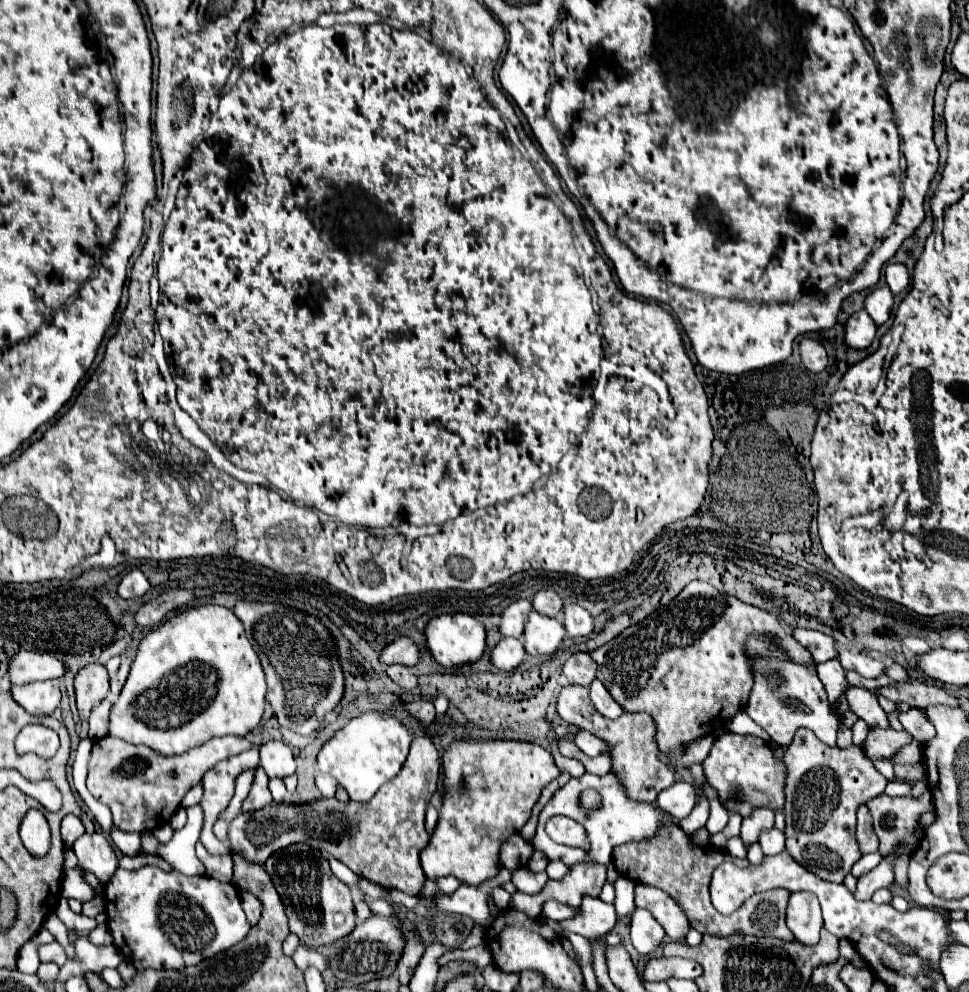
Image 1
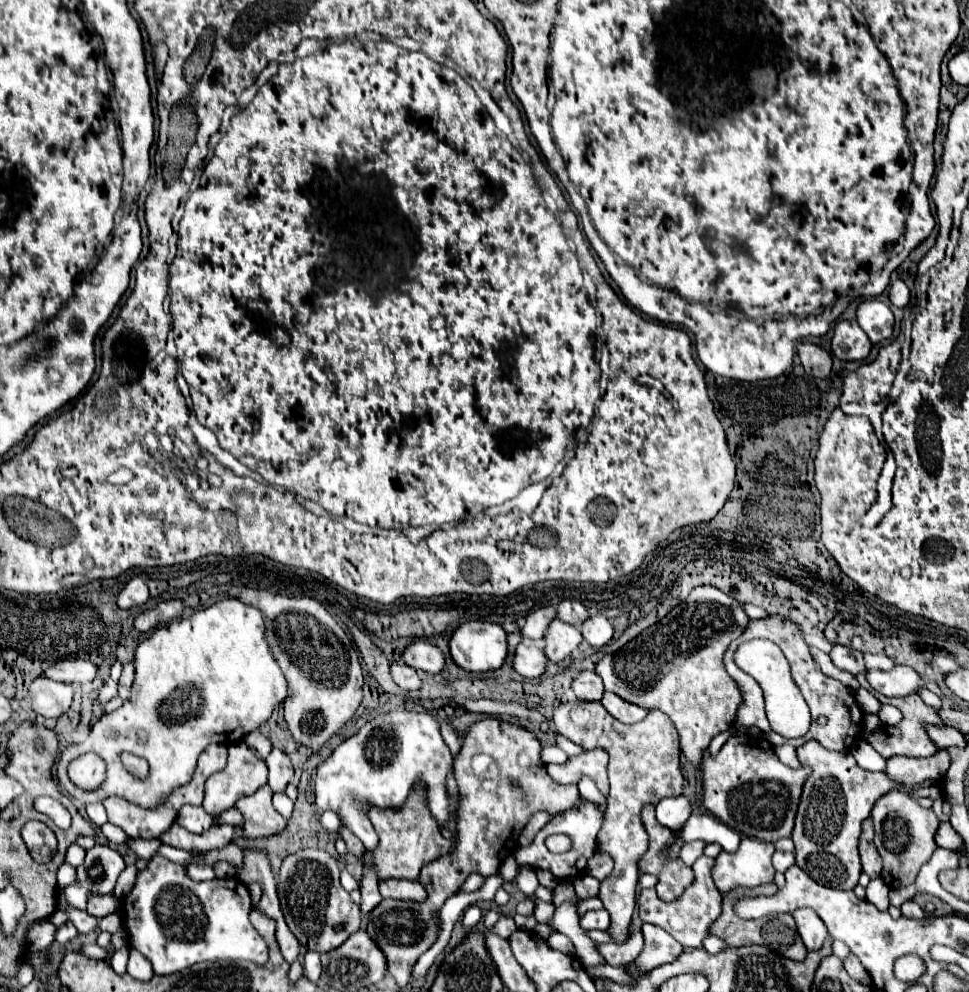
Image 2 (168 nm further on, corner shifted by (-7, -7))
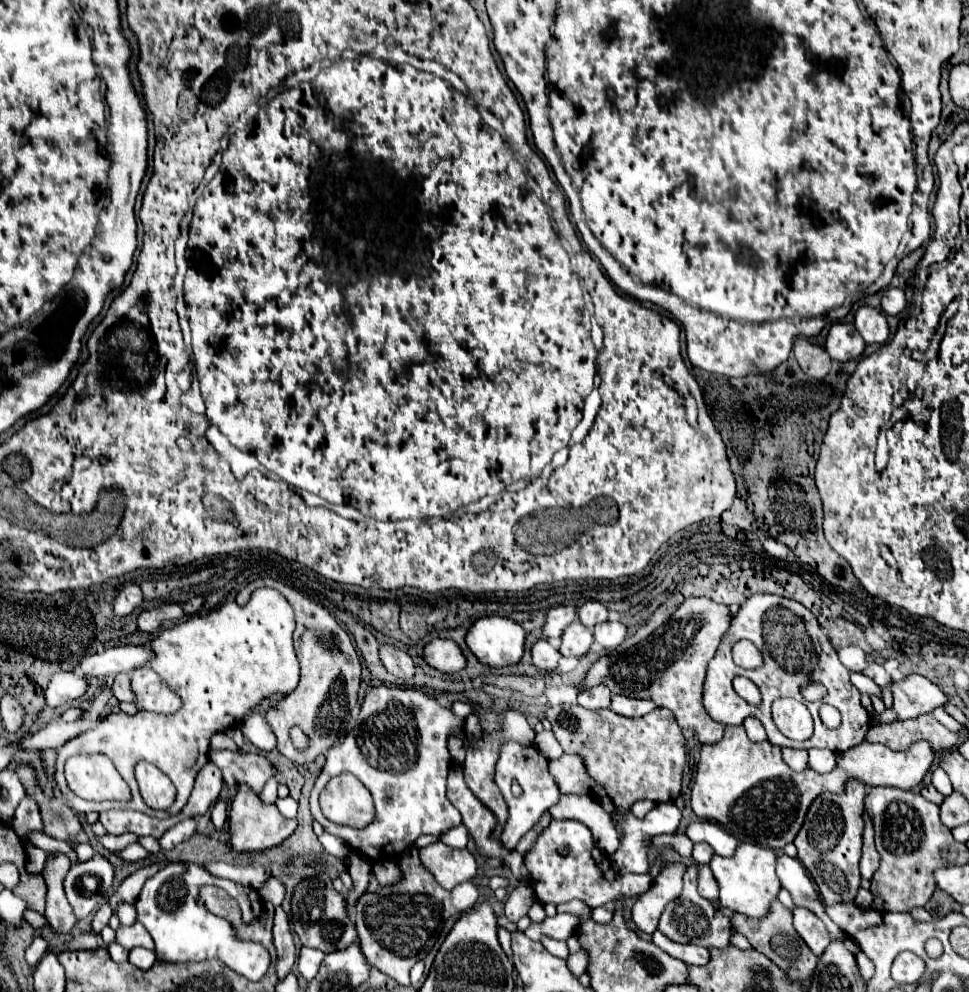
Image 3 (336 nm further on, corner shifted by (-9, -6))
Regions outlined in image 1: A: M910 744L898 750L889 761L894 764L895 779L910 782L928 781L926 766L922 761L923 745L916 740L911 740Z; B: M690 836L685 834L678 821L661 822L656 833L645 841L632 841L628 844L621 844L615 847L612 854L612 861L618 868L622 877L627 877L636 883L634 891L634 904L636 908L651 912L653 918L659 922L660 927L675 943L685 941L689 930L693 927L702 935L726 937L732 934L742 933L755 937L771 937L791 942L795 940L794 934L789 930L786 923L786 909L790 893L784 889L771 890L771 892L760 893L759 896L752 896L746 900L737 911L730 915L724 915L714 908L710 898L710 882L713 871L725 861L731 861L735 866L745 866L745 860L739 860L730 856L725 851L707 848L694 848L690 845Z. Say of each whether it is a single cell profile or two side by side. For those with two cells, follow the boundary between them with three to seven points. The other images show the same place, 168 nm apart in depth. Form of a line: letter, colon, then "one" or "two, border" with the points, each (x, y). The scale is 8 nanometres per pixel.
A: two, border (921, 761), (896, 763), (894, 765)
B: two, border (636, 883), (646, 883), (666, 891), (681, 906), (691, 927)

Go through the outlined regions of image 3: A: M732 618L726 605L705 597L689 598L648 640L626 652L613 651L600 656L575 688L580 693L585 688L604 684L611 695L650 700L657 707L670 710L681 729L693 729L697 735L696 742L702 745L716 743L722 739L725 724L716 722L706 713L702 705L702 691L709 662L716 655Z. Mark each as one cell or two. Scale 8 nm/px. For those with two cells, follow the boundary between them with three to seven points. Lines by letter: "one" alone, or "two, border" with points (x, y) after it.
A: one

